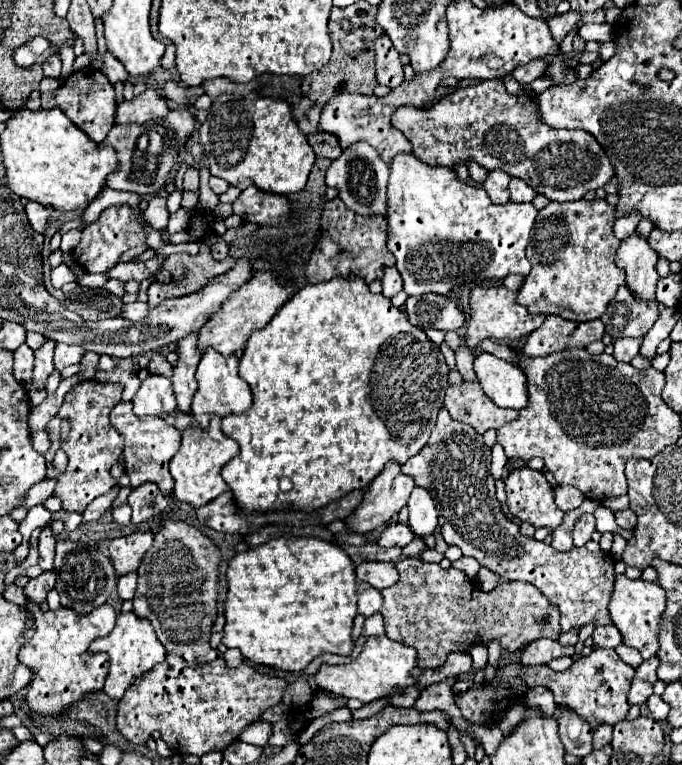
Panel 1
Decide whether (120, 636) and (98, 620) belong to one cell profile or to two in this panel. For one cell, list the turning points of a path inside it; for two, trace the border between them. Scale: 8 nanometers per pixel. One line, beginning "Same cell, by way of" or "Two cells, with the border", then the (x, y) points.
Two cells, with the border (103, 689), (109, 668), (109, 656), (105, 652), (91, 653), (88, 648), (95, 639), (107, 636), (112, 632), (116, 625), (117, 615)

